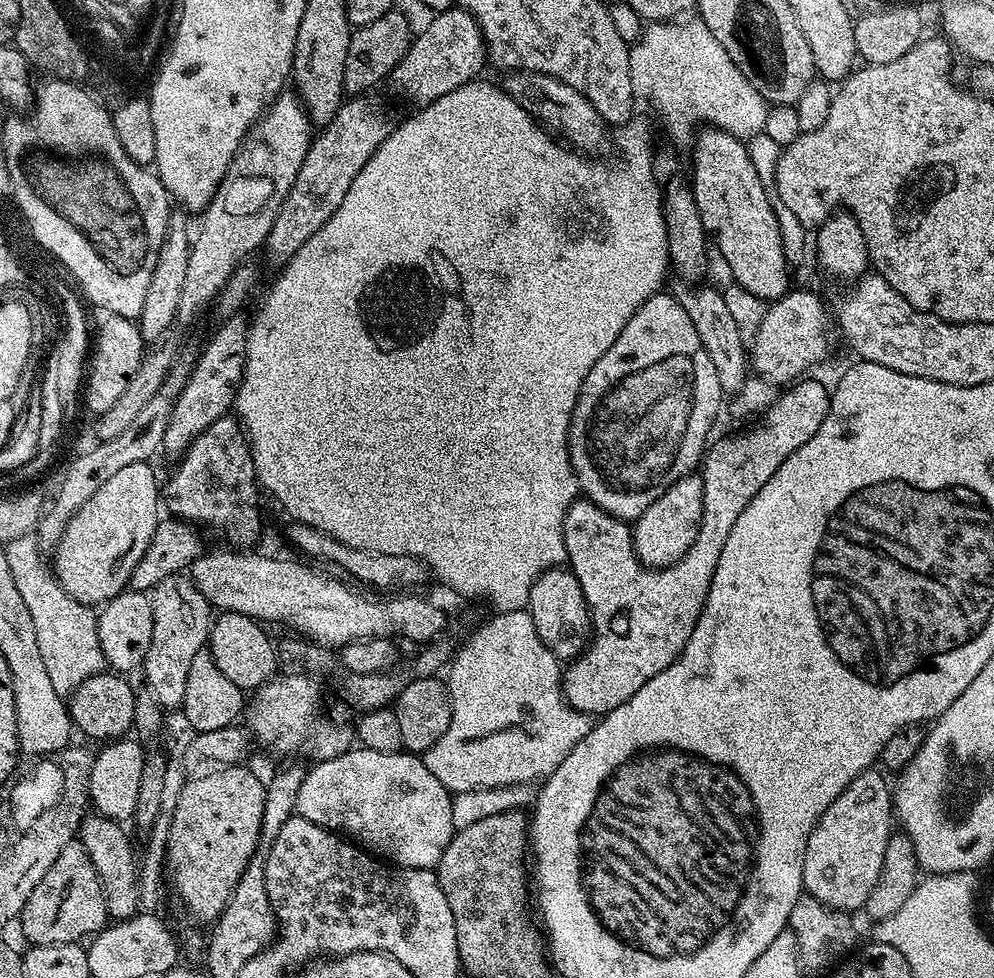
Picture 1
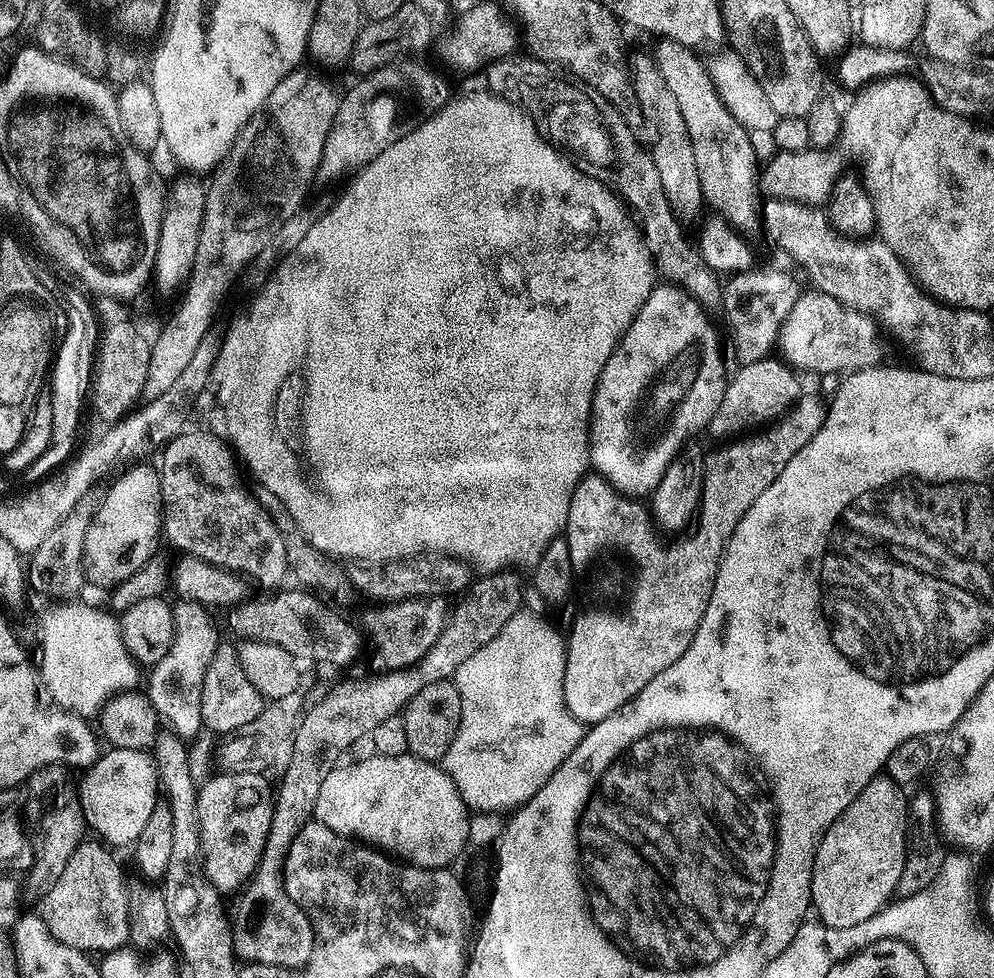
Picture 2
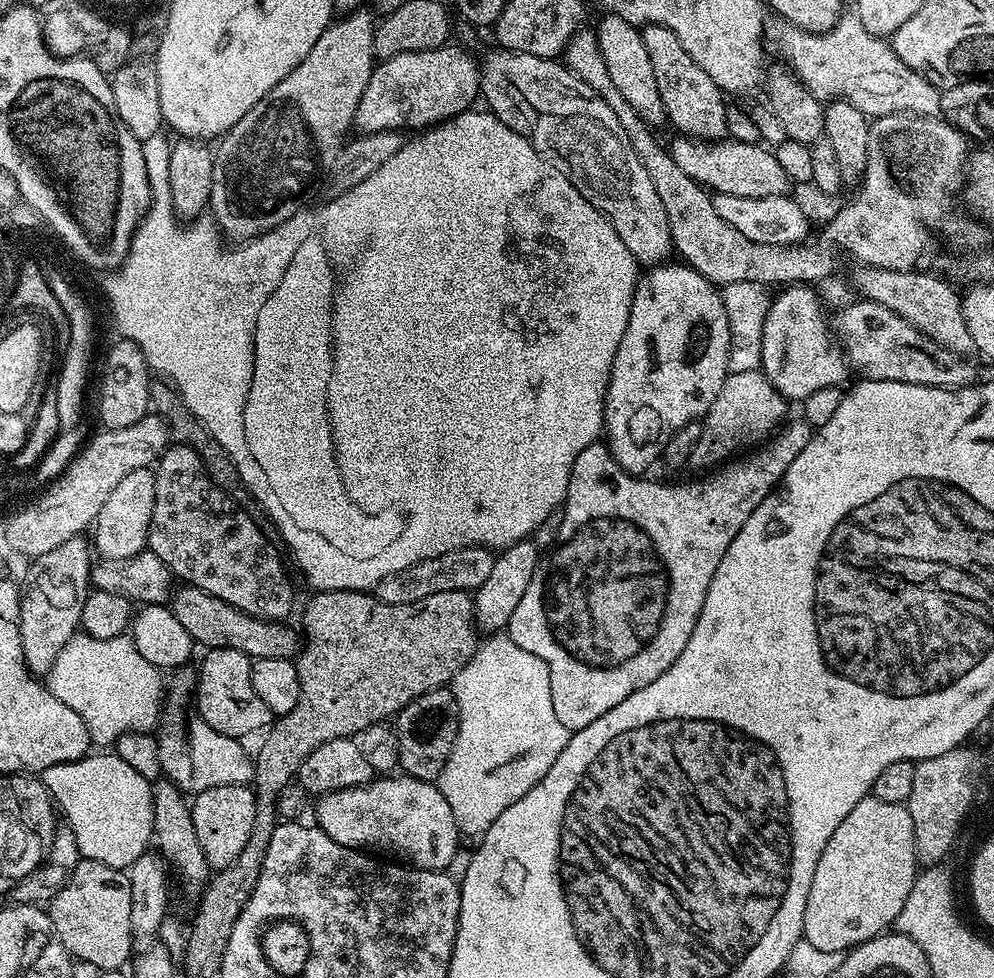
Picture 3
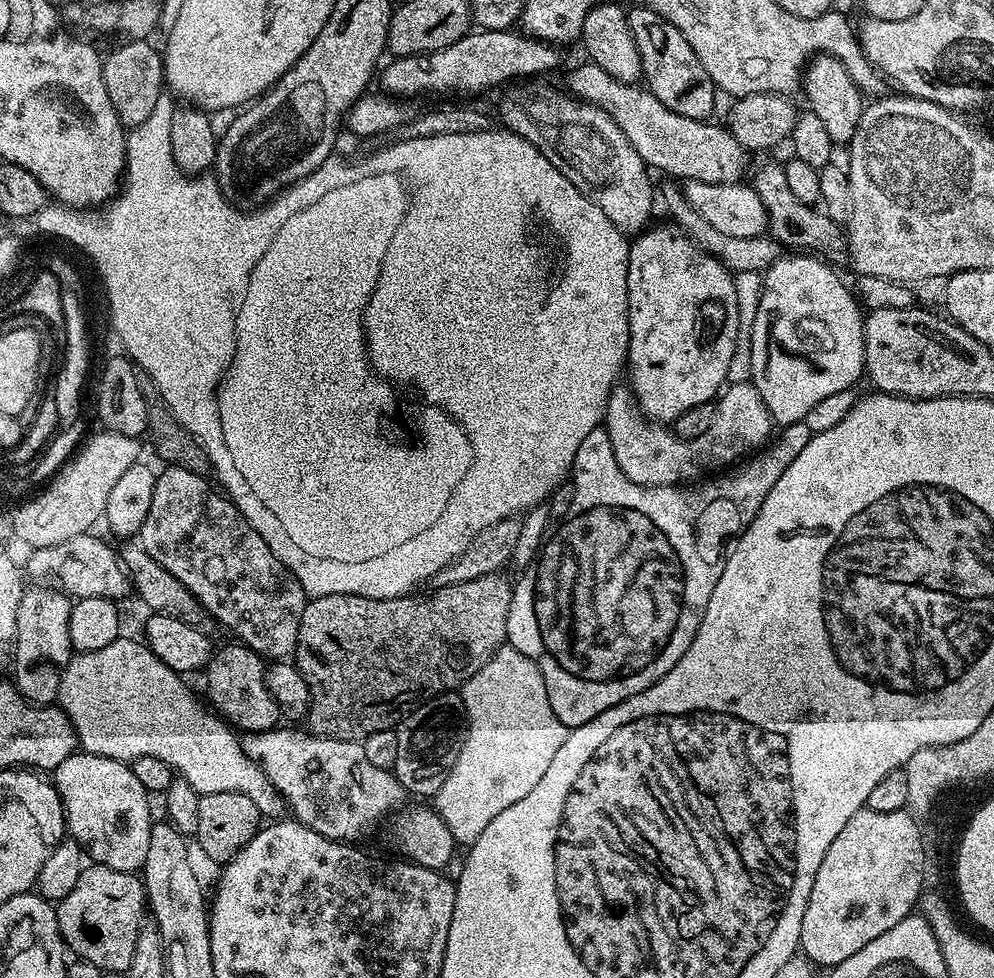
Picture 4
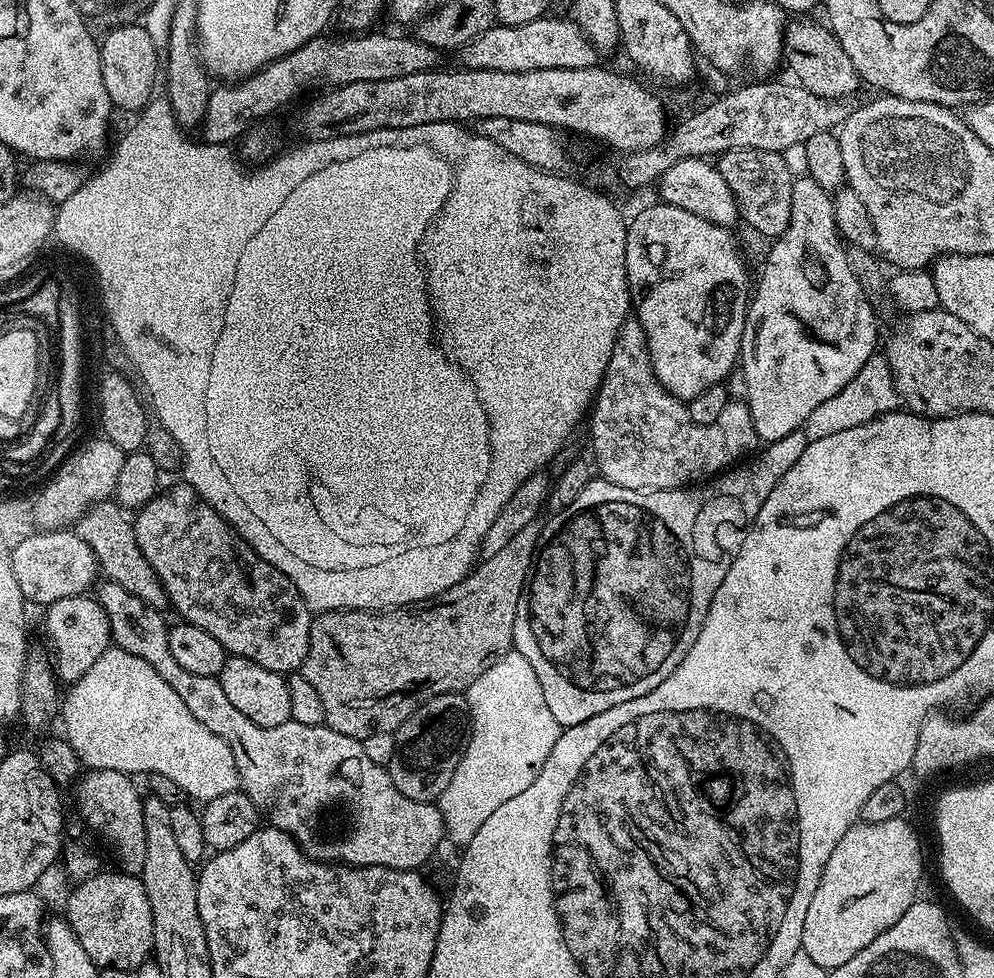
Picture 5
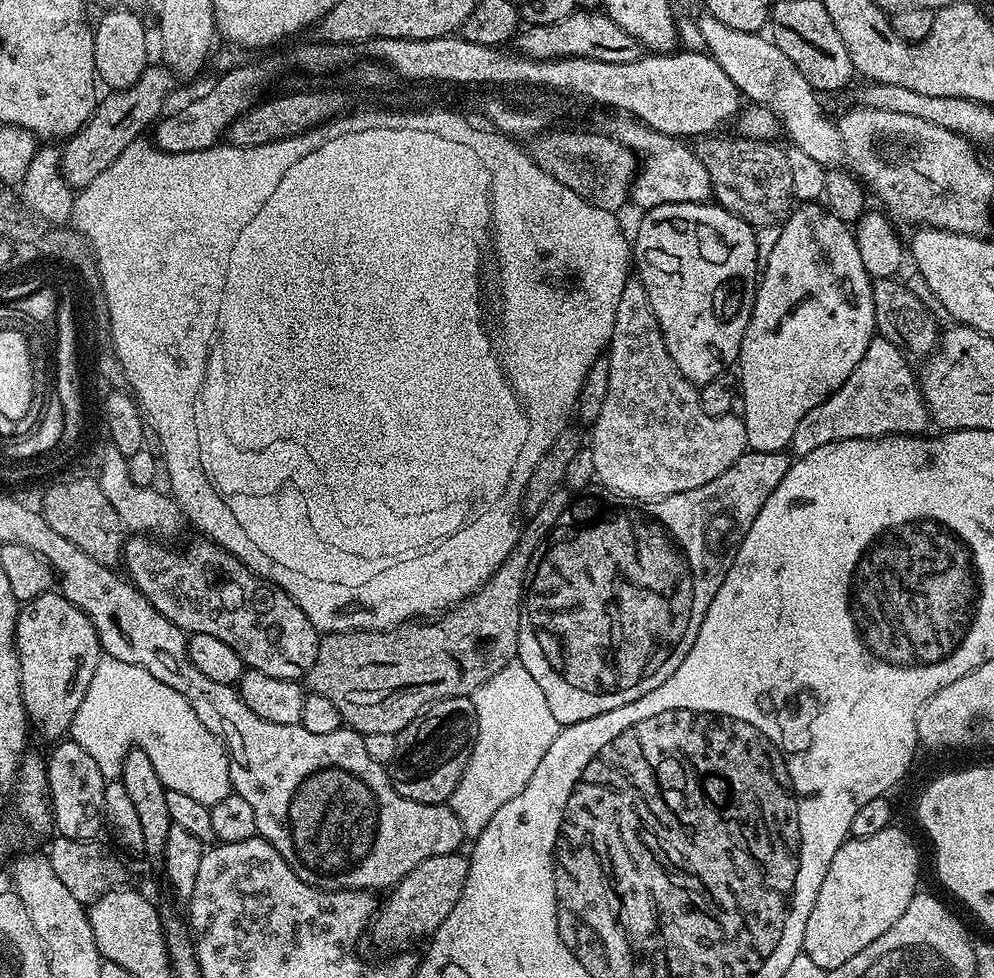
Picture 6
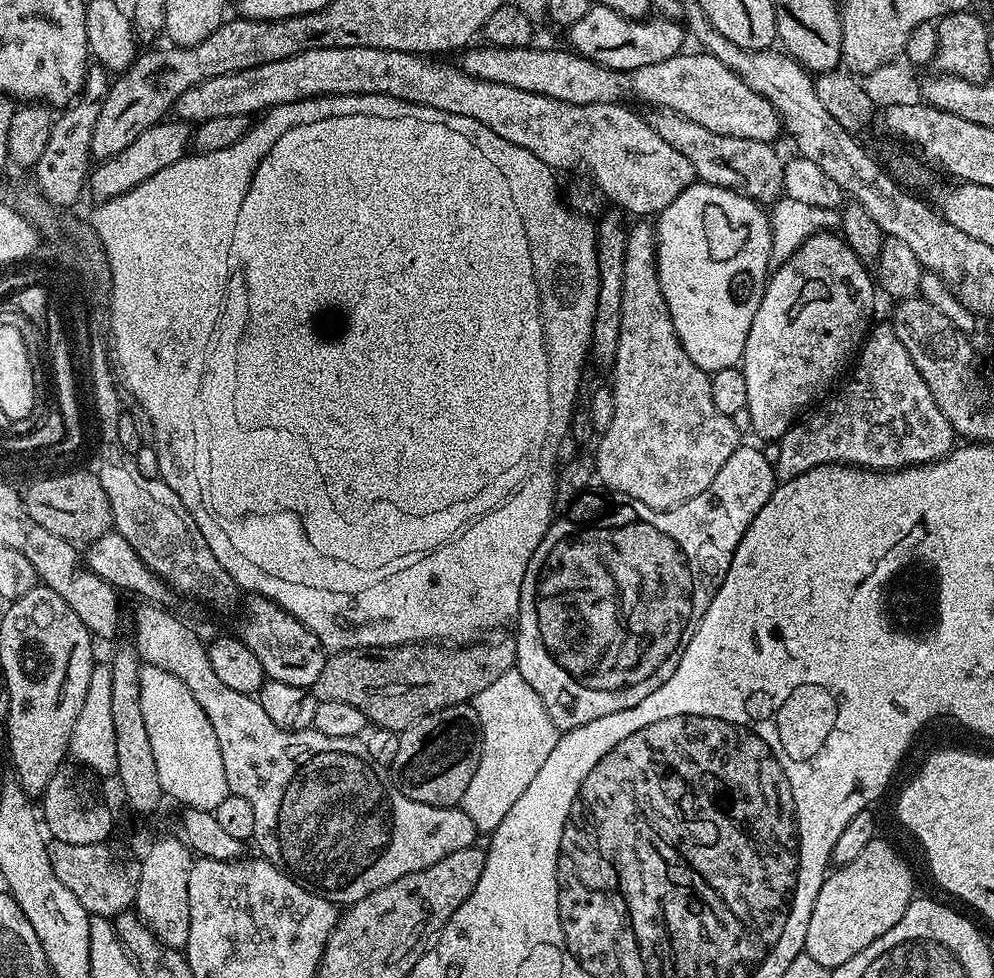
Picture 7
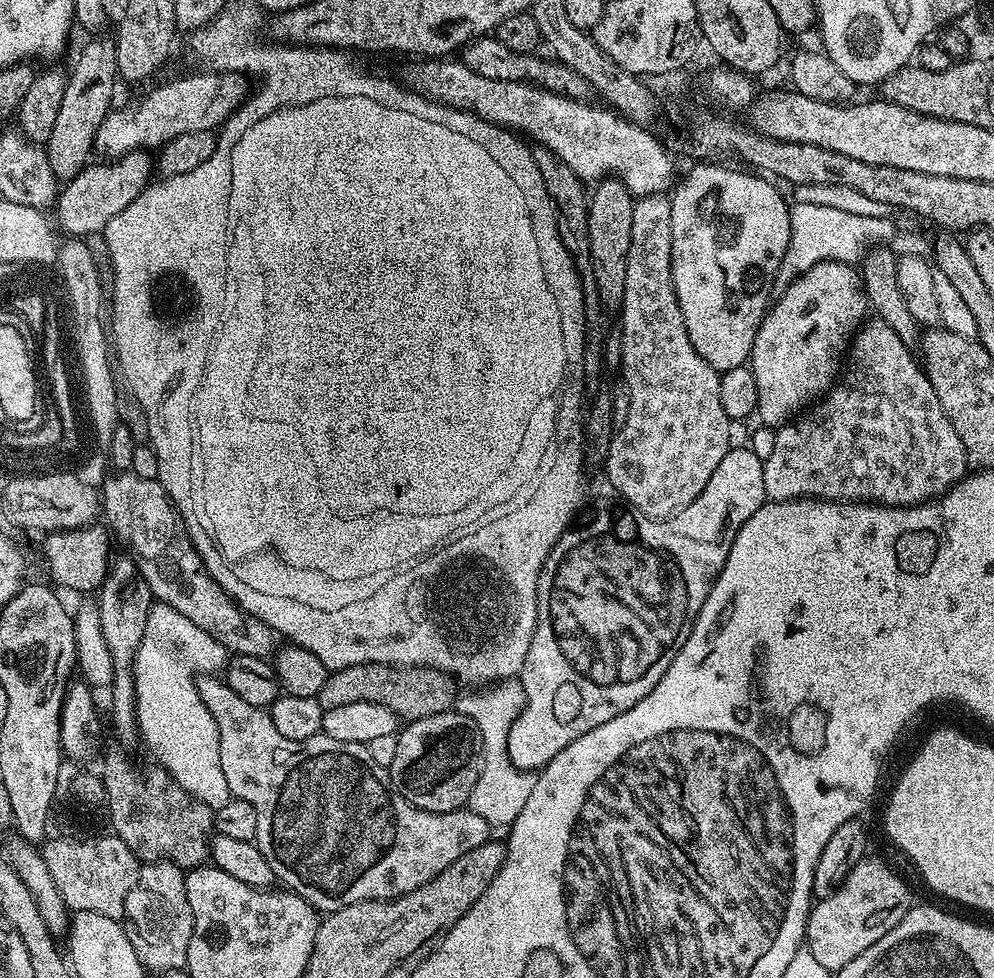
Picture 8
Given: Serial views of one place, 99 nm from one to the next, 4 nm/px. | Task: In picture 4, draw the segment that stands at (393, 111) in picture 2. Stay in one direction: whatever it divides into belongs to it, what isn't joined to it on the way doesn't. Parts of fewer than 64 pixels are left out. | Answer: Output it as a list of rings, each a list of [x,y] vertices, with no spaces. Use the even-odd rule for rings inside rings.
[[[520,30],[507,32],[469,31],[468,35],[458,38],[454,46],[446,46],[442,50],[434,50],[425,56],[397,56],[383,65],[378,76],[379,87],[389,96],[409,98],[408,96],[444,96],[447,92],[482,92],[486,88],[496,88],[507,80],[518,76],[540,76],[543,72],[552,72],[560,64],[561,49],[544,40],[536,40],[533,36],[524,35]]]

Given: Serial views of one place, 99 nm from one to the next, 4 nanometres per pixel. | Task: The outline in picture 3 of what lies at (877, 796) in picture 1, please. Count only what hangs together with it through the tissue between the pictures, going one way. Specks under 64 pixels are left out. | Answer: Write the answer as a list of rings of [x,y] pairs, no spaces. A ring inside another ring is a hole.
[[[867,795],[842,818],[842,826],[830,834],[818,866],[814,866],[814,882],[810,882],[810,894],[806,898],[803,939],[818,950],[847,953],[857,948],[862,942],[872,940],[878,935],[887,933],[902,914],[906,898],[918,875],[918,861],[914,846],[914,822],[903,804],[882,802],[874,795]]]

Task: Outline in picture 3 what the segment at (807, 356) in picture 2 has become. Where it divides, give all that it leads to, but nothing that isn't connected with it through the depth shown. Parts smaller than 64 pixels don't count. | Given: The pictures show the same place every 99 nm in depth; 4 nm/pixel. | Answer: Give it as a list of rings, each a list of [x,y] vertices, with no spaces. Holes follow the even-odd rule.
[[[858,298],[852,305],[839,309],[834,316],[834,335],[857,377],[882,382],[902,382],[935,388],[967,388],[977,383],[976,368],[946,346],[922,334],[906,318],[886,310],[873,300]]]

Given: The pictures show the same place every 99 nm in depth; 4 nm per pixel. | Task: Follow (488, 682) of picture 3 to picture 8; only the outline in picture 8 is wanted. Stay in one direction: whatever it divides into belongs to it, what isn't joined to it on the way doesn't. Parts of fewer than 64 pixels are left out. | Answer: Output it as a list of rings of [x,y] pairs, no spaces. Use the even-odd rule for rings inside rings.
[[[519,679],[501,680],[500,683],[485,687],[483,690],[468,690],[457,699],[454,708],[464,716],[474,718],[478,730],[482,734],[482,763],[478,782],[474,782],[474,790],[470,794],[467,811],[478,814],[478,818],[486,818],[493,828],[507,829],[522,814],[522,806],[530,798],[530,790],[534,790],[536,776],[530,772],[521,772],[515,768],[508,757],[508,739],[510,728],[522,714],[526,694]]]

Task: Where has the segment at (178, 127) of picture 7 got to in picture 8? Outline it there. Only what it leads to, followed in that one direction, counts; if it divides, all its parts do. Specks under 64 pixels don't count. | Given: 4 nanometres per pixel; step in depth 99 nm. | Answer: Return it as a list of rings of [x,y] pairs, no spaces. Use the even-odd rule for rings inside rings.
[[[144,150],[118,156],[107,162],[91,163],[59,189],[54,205],[56,220],[72,238],[87,238],[95,232],[104,232],[110,220],[122,214],[126,206],[130,206],[142,194],[153,176],[153,157]]]

